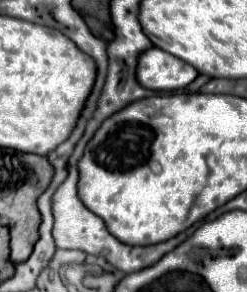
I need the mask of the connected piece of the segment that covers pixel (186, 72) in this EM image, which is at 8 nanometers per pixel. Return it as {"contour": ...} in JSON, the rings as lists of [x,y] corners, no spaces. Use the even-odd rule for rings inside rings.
{"contour":[[[149,48],[141,54],[137,78],[141,86],[157,92],[175,92],[189,86],[199,72],[161,48]]]}

